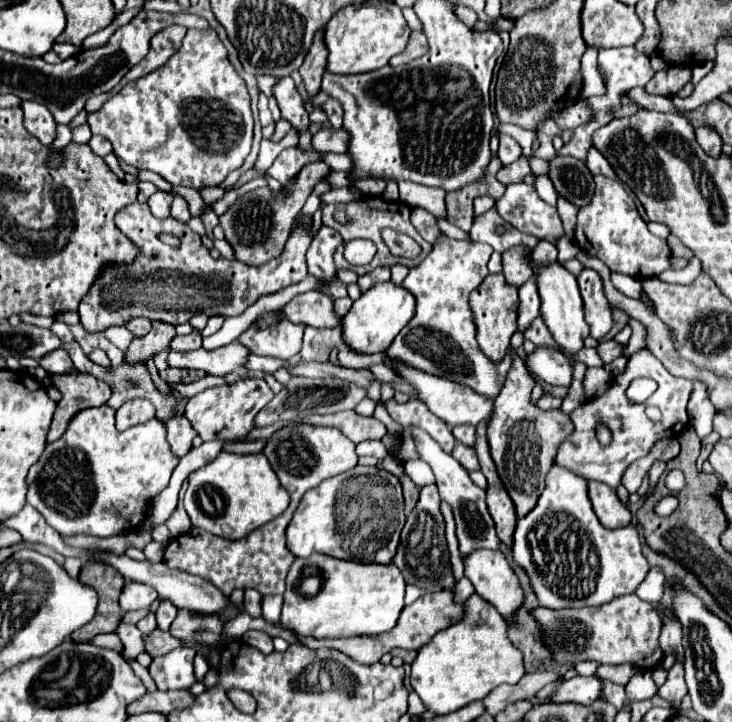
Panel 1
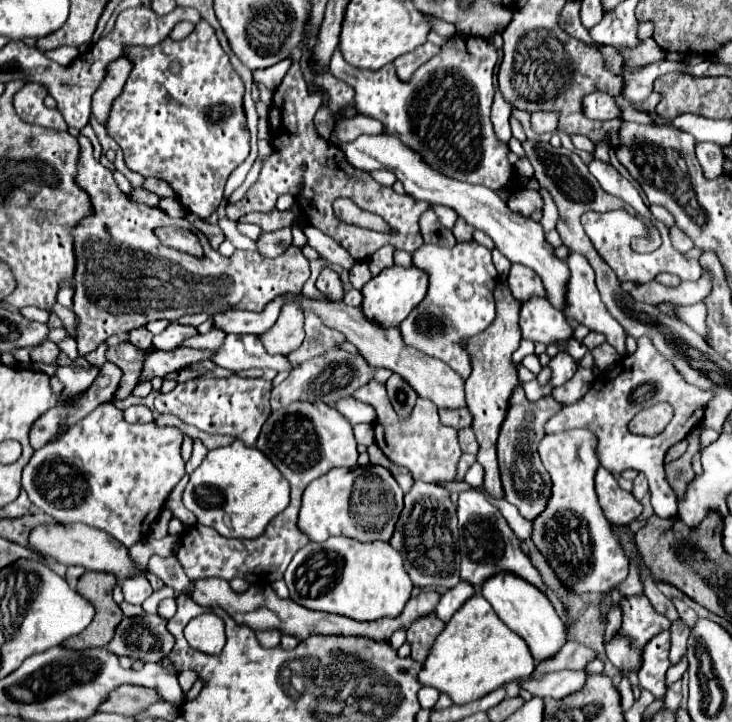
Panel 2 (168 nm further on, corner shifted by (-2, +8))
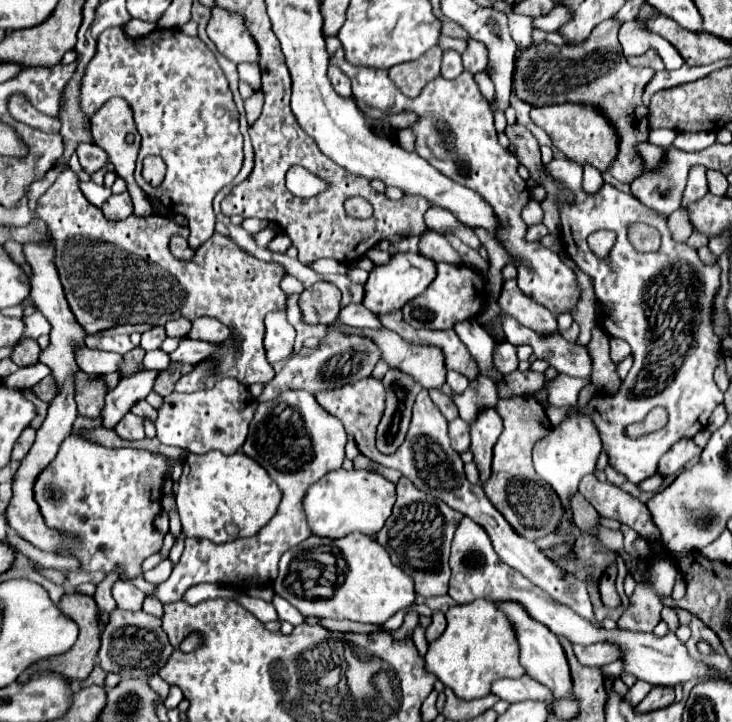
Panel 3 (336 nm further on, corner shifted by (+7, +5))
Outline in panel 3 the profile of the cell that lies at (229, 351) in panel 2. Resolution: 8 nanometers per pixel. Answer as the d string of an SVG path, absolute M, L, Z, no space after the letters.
M183 338L181 346L169 354L169 358L173 362L187 362L187 364L199 364L201 360L205 360L207 356L215 354L217 346L215 344L207 344L201 340L191 340L191 338Z

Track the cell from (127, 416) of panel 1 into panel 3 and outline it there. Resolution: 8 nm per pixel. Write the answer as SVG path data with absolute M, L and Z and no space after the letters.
M127 414L117 426L115 432L119 438L123 440L143 440L145 438L145 428L143 428L143 420L135 414Z

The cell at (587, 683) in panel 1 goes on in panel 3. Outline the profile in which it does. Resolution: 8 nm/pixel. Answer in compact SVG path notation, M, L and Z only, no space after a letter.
M521 676L517 680L511 678L495 680L495 684L491 684L491 692L509 704L523 702L523 700L551 702L551 692L531 676Z

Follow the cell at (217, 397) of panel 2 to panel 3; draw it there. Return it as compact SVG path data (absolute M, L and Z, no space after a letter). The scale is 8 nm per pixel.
M223 378L211 390L201 390L193 394L171 392L169 396L165 396L163 406L157 410L157 440L169 446L185 448L191 454L205 454L211 450L233 454L241 450L247 438L247 428L253 418L255 406L257 400L249 394L247 386L243 386L235 378Z

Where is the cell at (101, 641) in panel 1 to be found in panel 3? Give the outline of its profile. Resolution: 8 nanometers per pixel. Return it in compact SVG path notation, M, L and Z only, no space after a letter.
M115 608L111 612L109 624L101 632L101 650L99 660L101 668L105 672L115 672L121 678L139 678L147 680L147 676L153 676L167 664L169 656L173 652L173 646L167 640L167 634L161 628L161 620L155 616L139 612L125 612Z

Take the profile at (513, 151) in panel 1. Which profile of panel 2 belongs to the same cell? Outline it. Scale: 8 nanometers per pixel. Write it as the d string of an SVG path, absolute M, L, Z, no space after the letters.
M496 91L494 105L492 105L492 123L494 123L494 133L496 133L496 137L500 137L500 141L506 141L506 143L512 139L510 111L512 111L512 107L502 99L500 91Z

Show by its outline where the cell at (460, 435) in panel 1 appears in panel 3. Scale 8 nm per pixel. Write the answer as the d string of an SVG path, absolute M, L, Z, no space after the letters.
M437 388L427 390L427 392L429 392L431 400L435 402L435 406L441 410L441 414L443 414L447 420L455 420L455 418L459 416L459 414L457 414L457 406L455 406L455 402L451 400L451 396L443 394L443 392L437 390Z

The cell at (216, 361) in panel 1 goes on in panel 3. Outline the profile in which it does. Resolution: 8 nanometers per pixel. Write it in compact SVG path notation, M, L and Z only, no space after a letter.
M145 370L145 372L137 372L133 376L121 378L117 388L107 394L107 400L105 400L105 406L101 412L103 428L113 430L115 424L131 410L131 406L135 402L145 400L153 388L155 378L157 378L155 370Z

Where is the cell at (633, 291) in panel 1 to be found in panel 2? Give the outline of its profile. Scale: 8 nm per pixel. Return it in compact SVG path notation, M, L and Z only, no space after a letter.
M696 303L690 307L684 305L674 305L674 313L688 323L696 333L700 333L704 339L708 337L708 329L706 329L706 305L704 303Z

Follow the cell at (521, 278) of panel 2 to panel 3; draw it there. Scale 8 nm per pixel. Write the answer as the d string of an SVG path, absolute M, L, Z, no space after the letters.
M505 280L503 292L499 296L499 306L503 310L503 318L513 316L515 320L519 320L523 326L531 328L539 336L549 336L557 332L555 316L547 308L535 304L535 300L527 298L519 290L515 280Z

